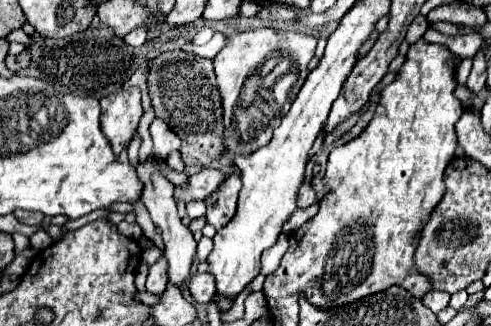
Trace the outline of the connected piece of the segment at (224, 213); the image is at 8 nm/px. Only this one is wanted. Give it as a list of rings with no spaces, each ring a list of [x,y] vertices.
[[[231,174],[231,176],[227,176],[225,186],[221,186],[221,190],[217,190],[217,194],[213,194],[213,198],[205,200],[205,204],[207,204],[207,216],[205,218],[217,230],[227,226],[229,220],[235,216],[239,190],[241,190],[241,178]]]

